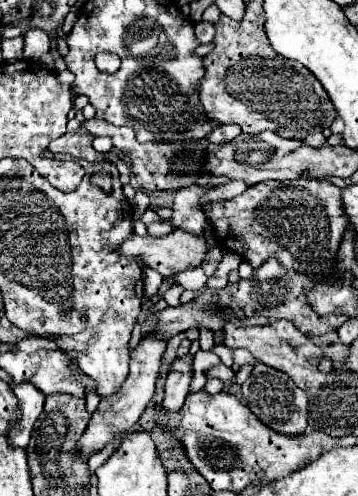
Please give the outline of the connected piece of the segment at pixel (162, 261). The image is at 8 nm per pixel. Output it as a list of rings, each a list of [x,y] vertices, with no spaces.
[[[175,227],[165,237],[151,237],[151,235],[139,237],[139,235],[133,235],[133,239],[129,239],[121,245],[121,255],[141,257],[147,267],[153,267],[163,277],[177,275],[177,273],[181,273],[185,269],[191,269],[191,267],[199,267],[207,259],[207,251],[209,251],[209,243],[205,241],[205,235],[193,235],[193,233],[189,233],[185,229],[179,229],[179,227]]]

